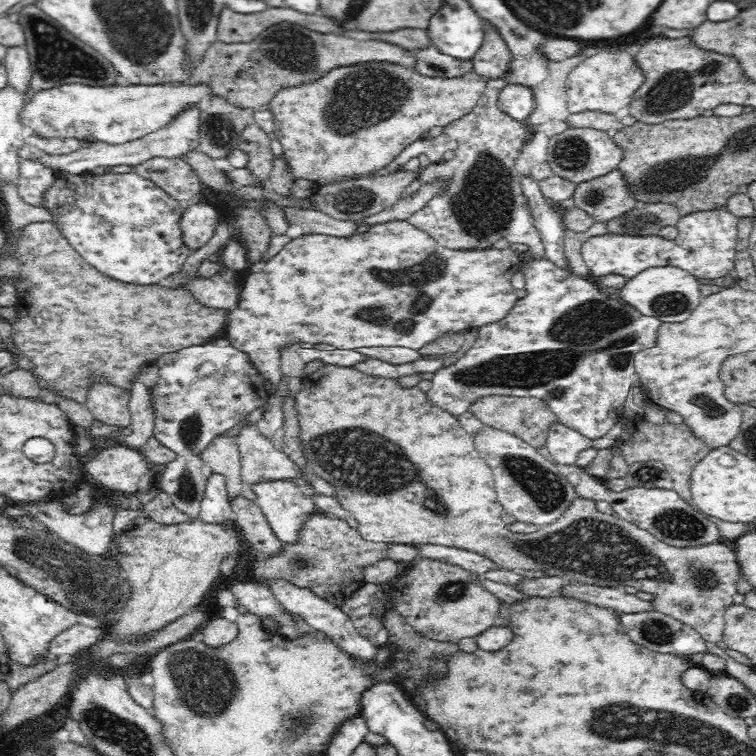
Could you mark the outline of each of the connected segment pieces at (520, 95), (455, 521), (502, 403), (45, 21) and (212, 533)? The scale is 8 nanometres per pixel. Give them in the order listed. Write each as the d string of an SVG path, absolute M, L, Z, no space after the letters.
M507 82L497 101L499 110L523 122L536 110L532 87Z
M325 364L317 371L303 380L303 387L294 396L295 408L298 412L297 419L300 426L300 443L304 457L307 461L307 471L317 477L330 482L336 489L337 502L348 512L351 517L358 521L357 531L364 540L386 544L437 544L477 552L495 562L496 566L502 569L521 572L523 570L541 570L547 577L556 577L576 584L595 585L609 588L622 588L634 586L639 592L653 595L652 610L658 611L694 628L696 632L711 644L723 640L725 628L724 614L727 608L732 606L732 597L737 593L738 578L740 576L737 555L730 549L728 543L718 542L705 545L696 545L692 548L678 548L658 540L651 532L638 528L634 524L617 517L615 514L604 514L596 508L598 501L591 498L575 498L570 508L563 512L562 516L550 525L538 529L530 534L520 534L510 530L502 521L505 511L499 504L495 494L494 475L490 467L480 453L476 451L474 441L466 430L462 429L458 419L444 409L438 408L429 402L427 393L418 387L402 388L396 379L385 379L382 377L370 376L352 367L339 367L338 365Z
M484 396L470 404L468 412L474 414L476 418L479 418L484 424L490 425L490 427L502 429L504 432L520 437L533 448L546 445L549 429L554 422L558 421L548 405L542 399L534 397Z
M36 4L25 5L16 16L25 32L25 47L29 52L32 76L24 94L30 100L41 90L56 88L63 84L85 84L86 86L116 85L119 72L96 48L76 39L62 24L50 18Z
M143 516L137 517L132 524L126 526L124 532L122 532L122 536L120 536L118 540L120 540L120 552L122 552L118 563L120 564L120 568L126 570L124 576L128 578L127 582L131 587L131 593L125 602L124 610L121 610L118 624L116 624L116 626L111 624L110 626L112 627L112 636L116 636L116 638L136 638L136 640L138 640L140 636L146 636L146 634L150 634L150 632L154 632L154 630L164 628L164 626L167 625L166 622L172 622L188 613L188 608L193 610L196 606L202 604L202 602L204 602L204 596L210 592L212 586L214 586L214 582L222 575L220 570L222 560L224 560L228 554L236 552L236 550L240 548L240 536L238 536L238 532L236 532L234 528L226 526L226 524L207 524L201 520L193 520L189 523L174 524L174 526L162 526Z

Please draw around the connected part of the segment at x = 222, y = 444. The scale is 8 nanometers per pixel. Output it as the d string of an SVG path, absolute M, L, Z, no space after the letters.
M222 434L214 437L214 441L208 445L203 452L198 454L199 458L204 462L205 467L212 470L212 473L225 477L227 481L227 495L234 502L236 497L242 497L244 486L241 483L241 458L240 450L235 437L223 436Z

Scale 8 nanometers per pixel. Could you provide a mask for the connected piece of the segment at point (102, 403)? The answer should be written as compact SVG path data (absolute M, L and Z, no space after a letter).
M94 383L89 390L85 405L96 421L110 426L131 426L129 409L130 394L108 383Z

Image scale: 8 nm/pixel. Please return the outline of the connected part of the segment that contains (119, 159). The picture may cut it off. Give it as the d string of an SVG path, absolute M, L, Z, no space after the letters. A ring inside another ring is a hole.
M194 105L194 108L187 109L186 112L180 112L178 116L171 119L171 124L159 128L155 133L150 133L127 143L108 144L103 142L92 142L88 148L80 147L77 151L67 155L51 155L34 148L25 153L28 159L38 159L44 167L51 168L57 175L62 173L72 173L72 175L82 175L88 172L94 172L98 167L130 166L135 167L147 160L164 157L184 159L192 151L199 147L201 136L200 132L200 115L204 105Z

